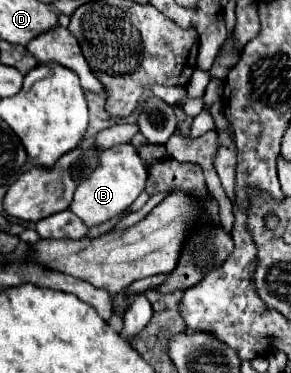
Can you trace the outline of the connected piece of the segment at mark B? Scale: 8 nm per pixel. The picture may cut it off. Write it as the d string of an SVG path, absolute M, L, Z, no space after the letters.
M130 143L112 147L112 149L104 151L102 155L98 155L98 167L90 173L88 179L84 179L76 187L74 201L70 203L70 211L74 215L78 215L88 227L100 225L116 215L122 215L144 191L146 175L148 173L144 169L140 157L136 155L136 149Z

